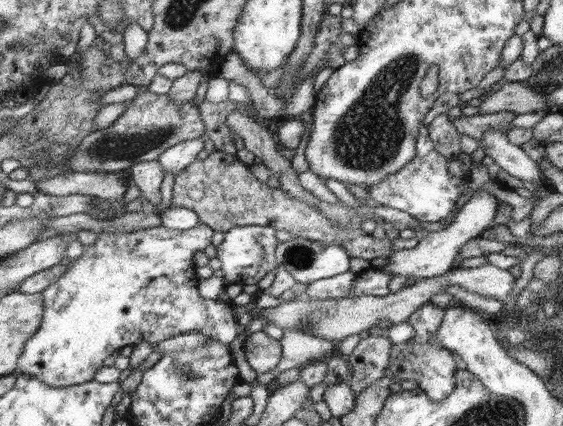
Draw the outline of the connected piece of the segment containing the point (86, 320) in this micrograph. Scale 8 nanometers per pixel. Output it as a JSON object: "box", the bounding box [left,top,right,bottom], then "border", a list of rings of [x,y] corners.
{"box":[16,223,240,387],"border":[[[198,223],[196,227],[182,230],[170,229],[163,226],[152,227],[148,229],[141,229],[133,231],[132,233],[98,233],[98,240],[90,246],[85,246],[84,253],[75,260],[66,269],[63,274],[58,278],[58,281],[54,281],[52,285],[49,285],[42,292],[45,301],[45,313],[43,322],[40,329],[32,338],[26,343],[24,353],[21,355],[21,361],[19,362],[19,370],[16,374],[28,374],[36,376],[38,379],[44,380],[47,384],[54,387],[70,387],[80,385],[94,380],[96,371],[104,365],[104,359],[110,357],[114,351],[121,350],[125,345],[134,345],[141,341],[148,341],[148,343],[156,344],[180,335],[180,333],[200,332],[207,335],[210,338],[214,338],[220,343],[229,345],[238,337],[240,327],[237,321],[235,307],[226,303],[223,300],[216,299],[204,299],[198,295],[198,287],[196,287],[196,275],[194,275],[194,255],[198,251],[204,251],[206,247],[211,244],[212,235],[214,235],[214,229],[208,227],[204,223]]]}

